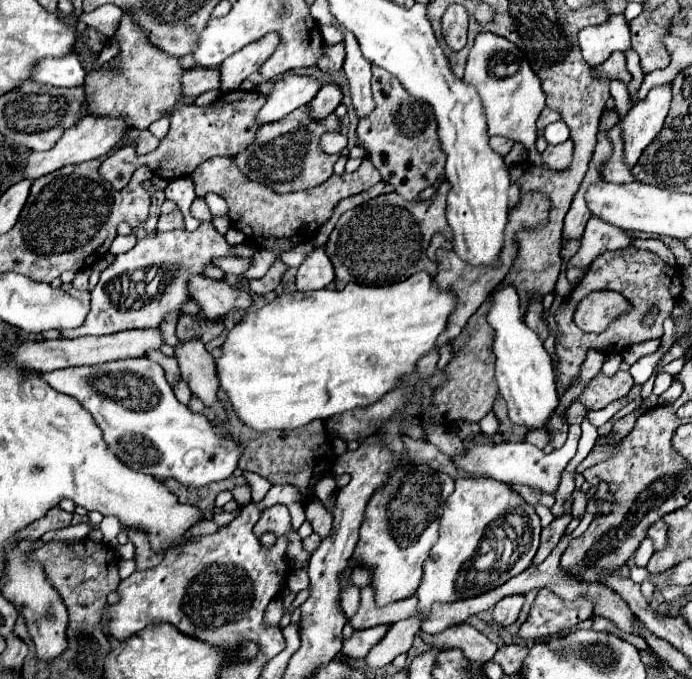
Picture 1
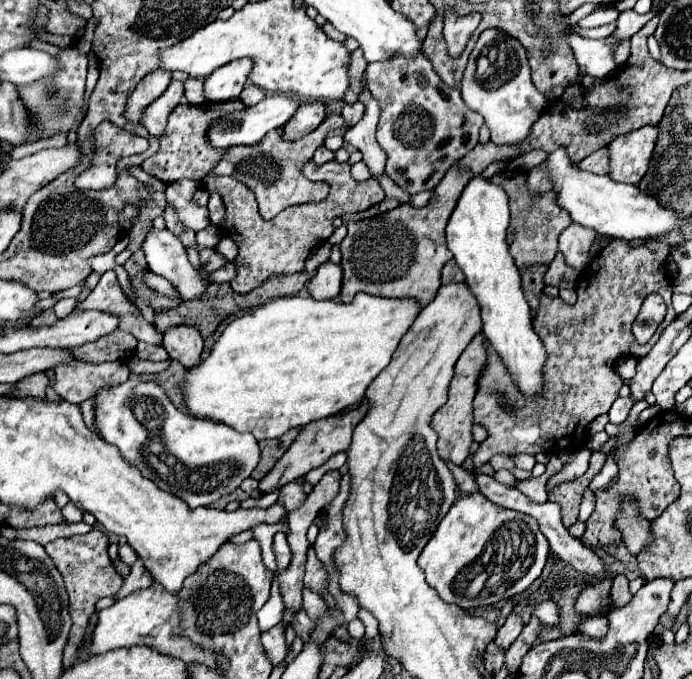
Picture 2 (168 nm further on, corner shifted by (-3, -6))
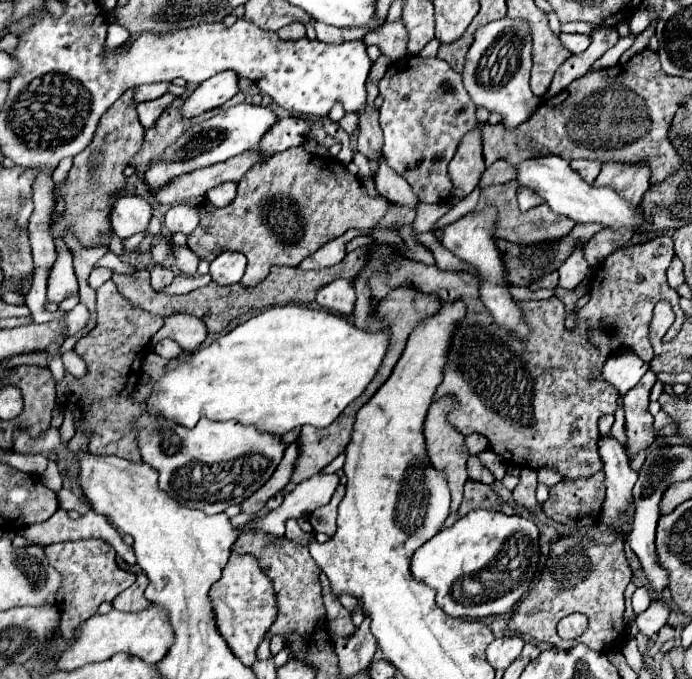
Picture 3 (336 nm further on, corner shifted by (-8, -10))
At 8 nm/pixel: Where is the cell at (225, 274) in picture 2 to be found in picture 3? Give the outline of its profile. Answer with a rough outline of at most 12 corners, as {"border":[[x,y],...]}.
{"border":[[160,264],[150,268],[150,282],[154,290],[168,286],[174,272]]}

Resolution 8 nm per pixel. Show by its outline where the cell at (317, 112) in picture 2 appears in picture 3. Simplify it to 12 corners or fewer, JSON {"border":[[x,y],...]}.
{"border":[[282,118],[258,142],[272,156],[300,146],[310,134],[302,118]]}

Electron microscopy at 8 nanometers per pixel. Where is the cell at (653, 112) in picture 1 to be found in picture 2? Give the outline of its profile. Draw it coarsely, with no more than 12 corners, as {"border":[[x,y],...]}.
{"border":[[659,126],[615,138],[611,178],[637,184],[649,168]]}

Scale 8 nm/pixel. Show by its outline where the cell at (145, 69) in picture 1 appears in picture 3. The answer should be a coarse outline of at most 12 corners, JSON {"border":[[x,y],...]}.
{"border":[[170,82],[144,84],[134,90],[134,102],[166,94]]}

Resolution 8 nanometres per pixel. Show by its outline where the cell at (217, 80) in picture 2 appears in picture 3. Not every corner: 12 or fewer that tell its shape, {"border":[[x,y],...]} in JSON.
{"border":[[238,76],[204,80],[180,106],[196,118],[238,92]]}

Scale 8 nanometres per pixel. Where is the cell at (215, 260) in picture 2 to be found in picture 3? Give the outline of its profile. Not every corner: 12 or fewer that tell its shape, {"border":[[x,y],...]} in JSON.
{"border":[[209,273],[199,277],[179,275],[160,292],[168,295],[188,294],[208,285]]}

